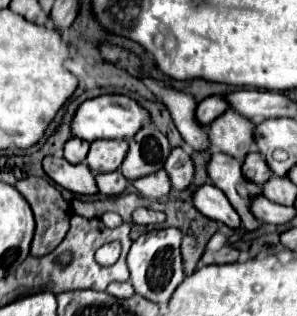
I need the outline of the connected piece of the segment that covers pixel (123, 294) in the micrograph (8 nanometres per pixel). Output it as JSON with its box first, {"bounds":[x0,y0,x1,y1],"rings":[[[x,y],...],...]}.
{"bounds":[107,282,135,298],"rings":[[[113,282],[113,284],[109,284],[107,286],[107,292],[111,294],[111,296],[115,296],[115,298],[129,298],[129,296],[133,296],[135,292],[133,292],[133,286],[129,284],[129,282]]]}

